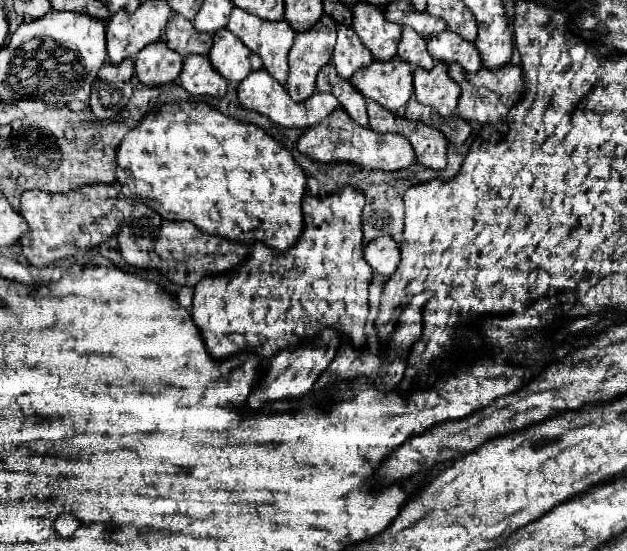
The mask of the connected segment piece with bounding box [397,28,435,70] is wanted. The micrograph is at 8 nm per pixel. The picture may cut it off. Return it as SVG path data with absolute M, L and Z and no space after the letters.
M403 28L403 36L399 42L399 52L397 52L405 62L413 66L423 66L423 68L433 68L435 60L427 52L427 42L425 38L419 36L419 32L413 32L413 28Z

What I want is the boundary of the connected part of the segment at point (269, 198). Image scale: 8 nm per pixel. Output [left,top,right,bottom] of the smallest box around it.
[117,98,307,250]

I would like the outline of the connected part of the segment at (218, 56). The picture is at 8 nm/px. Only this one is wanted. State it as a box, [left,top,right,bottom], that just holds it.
[209,28,261,84]

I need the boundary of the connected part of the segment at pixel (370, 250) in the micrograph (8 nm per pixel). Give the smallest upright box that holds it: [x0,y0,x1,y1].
[365,234,399,276]

